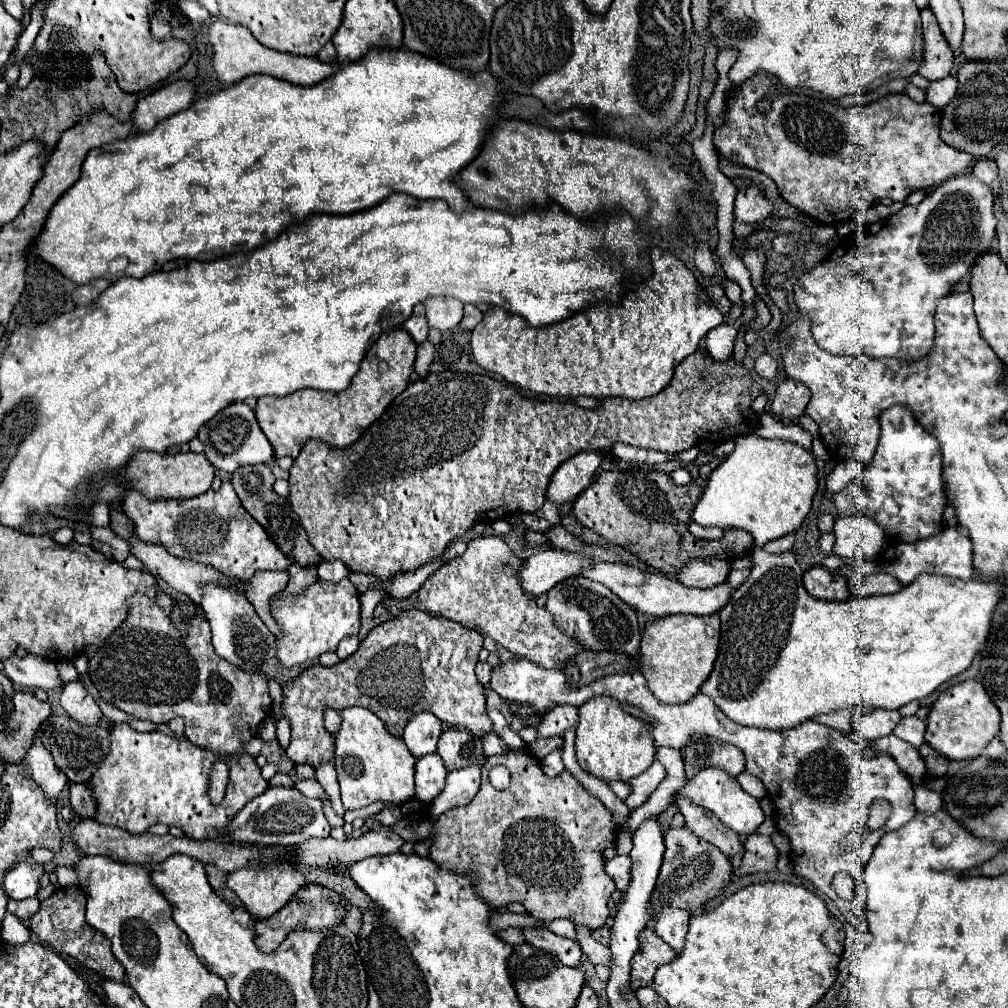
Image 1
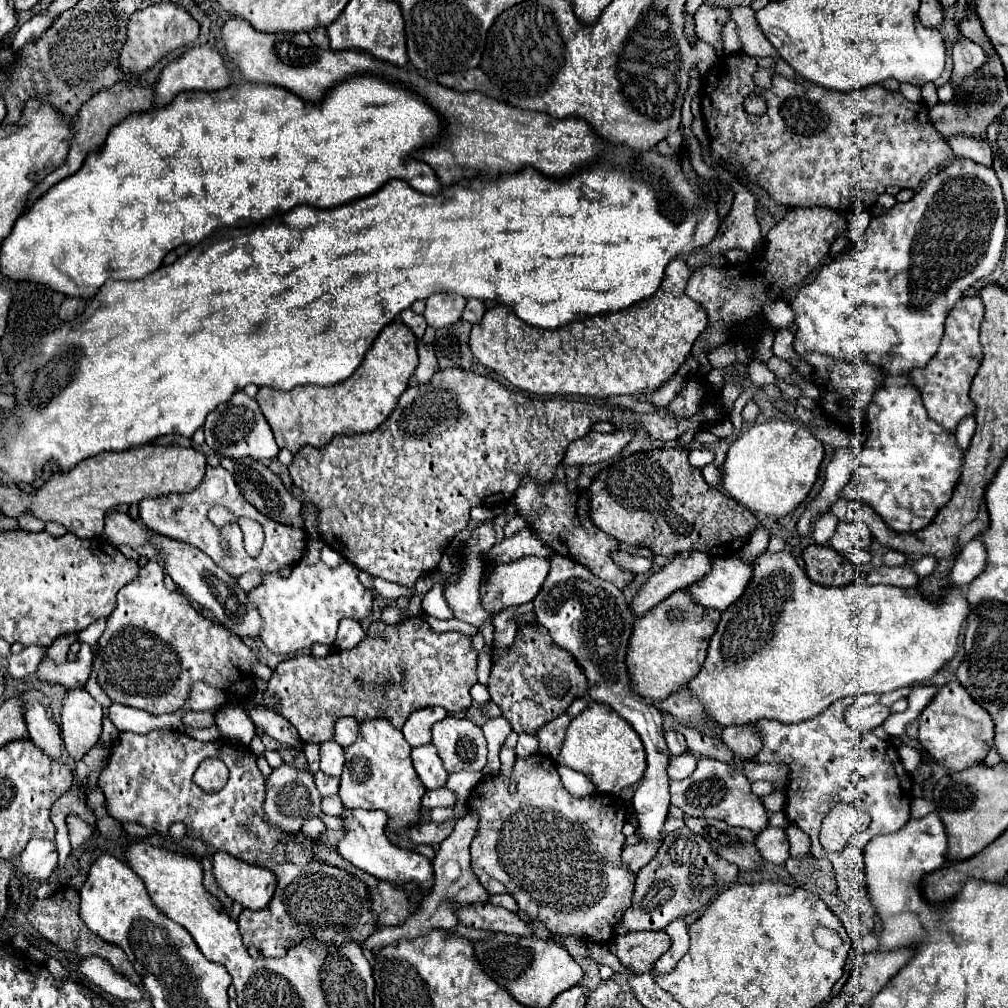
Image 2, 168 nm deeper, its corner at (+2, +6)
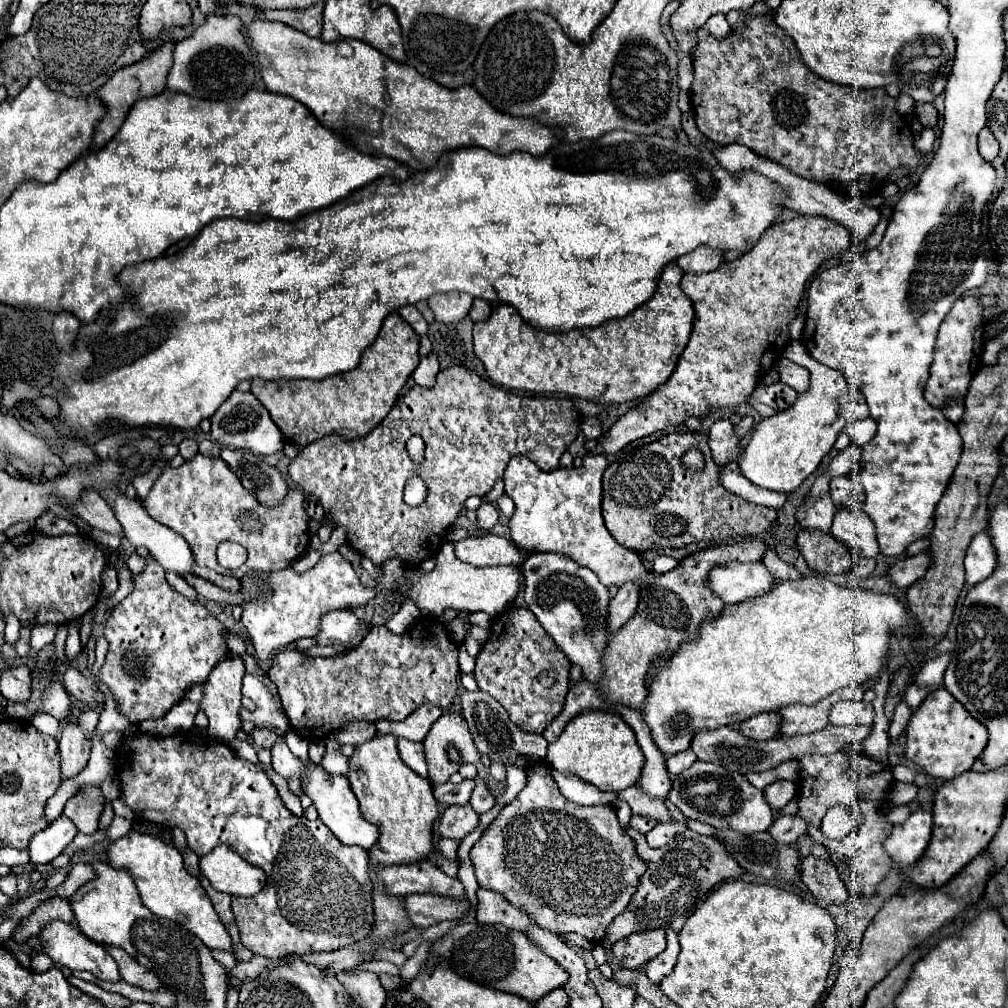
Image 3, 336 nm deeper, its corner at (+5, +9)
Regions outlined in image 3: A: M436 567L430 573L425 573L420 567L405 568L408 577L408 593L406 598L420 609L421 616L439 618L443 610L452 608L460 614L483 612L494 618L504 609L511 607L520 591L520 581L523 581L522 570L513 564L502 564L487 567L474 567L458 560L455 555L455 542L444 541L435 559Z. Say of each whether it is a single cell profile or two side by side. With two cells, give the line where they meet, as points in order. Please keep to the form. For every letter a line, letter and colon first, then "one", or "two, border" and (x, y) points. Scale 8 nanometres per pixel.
A: one

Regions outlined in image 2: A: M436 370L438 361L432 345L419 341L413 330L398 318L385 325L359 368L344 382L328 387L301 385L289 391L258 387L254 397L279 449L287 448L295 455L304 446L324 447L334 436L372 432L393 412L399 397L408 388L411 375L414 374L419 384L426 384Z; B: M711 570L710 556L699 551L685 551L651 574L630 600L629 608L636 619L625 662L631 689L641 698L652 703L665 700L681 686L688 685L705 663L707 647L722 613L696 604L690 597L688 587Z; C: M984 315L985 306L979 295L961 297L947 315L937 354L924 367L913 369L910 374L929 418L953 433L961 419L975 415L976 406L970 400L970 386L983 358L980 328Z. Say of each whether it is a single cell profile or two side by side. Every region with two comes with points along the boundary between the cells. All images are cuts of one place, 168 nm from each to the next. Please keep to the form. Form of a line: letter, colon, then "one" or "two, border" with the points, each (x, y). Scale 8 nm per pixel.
A: two, border (418, 340), (418, 363), (414, 373)
B: two, border (687, 588), (683, 587), (673, 591), (636, 619)
C: one

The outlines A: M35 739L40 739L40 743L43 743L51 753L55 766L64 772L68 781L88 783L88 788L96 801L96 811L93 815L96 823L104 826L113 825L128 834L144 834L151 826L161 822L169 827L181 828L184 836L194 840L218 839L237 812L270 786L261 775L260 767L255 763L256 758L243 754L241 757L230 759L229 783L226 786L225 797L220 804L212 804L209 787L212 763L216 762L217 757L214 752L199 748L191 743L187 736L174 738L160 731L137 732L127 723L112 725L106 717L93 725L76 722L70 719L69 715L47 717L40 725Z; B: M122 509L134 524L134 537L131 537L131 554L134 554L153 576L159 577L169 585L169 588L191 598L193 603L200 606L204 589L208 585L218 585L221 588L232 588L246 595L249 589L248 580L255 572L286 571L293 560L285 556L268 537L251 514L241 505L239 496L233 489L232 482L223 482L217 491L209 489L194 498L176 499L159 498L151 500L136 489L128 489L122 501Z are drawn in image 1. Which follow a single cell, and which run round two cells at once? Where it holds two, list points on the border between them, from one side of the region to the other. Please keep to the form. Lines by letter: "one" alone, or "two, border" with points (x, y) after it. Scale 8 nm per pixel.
A: two, border (112, 725), (107, 755), (87, 782)
B: two, border (133, 537), (146, 543), (158, 543), (174, 555), (206, 563), (230, 576), (247, 581)

